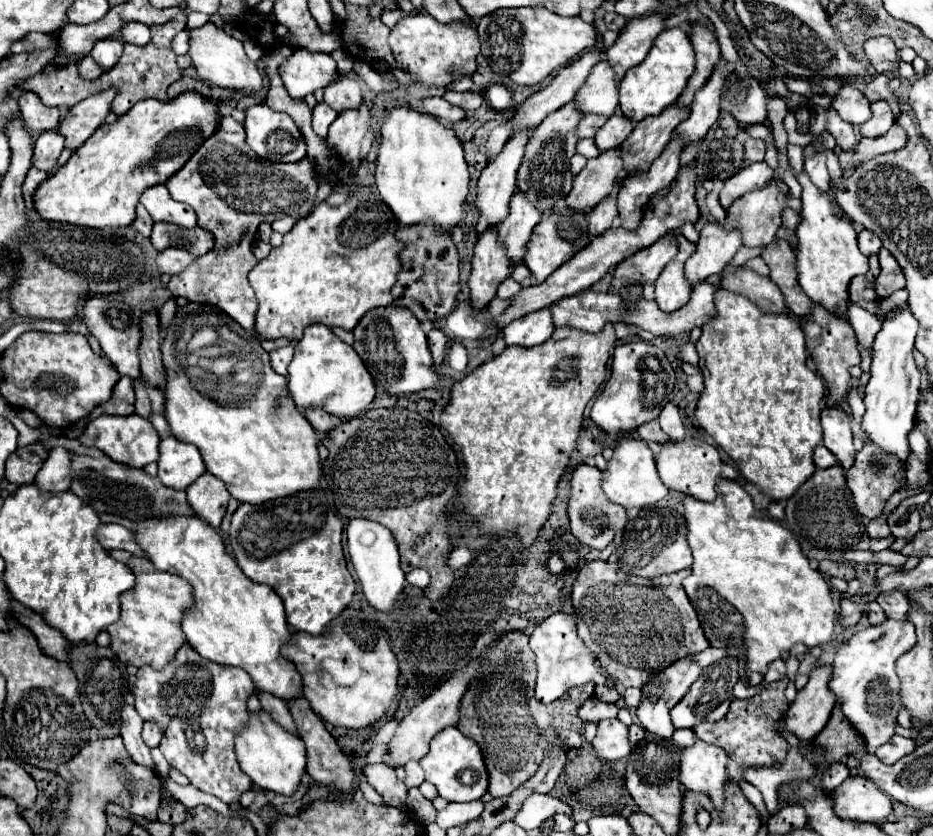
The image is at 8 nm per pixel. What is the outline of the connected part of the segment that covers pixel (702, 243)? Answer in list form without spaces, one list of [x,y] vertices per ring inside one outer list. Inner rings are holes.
[[[706,223],[696,243],[694,255],[686,261],[686,279],[694,285],[708,275],[720,273],[742,247],[742,233],[738,229],[726,231],[722,223]]]

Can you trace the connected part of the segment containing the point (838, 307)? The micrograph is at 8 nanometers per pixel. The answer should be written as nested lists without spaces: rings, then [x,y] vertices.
[[[796,173],[796,179],[802,185],[802,221],[796,227],[798,283],[814,303],[842,317],[846,315],[848,283],[852,277],[864,275],[868,271],[868,257],[858,249],[854,225],[834,213],[834,189],[818,191],[818,187],[814,187],[806,173]]]

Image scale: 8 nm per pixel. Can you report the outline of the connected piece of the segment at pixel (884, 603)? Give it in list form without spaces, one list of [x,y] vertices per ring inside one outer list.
[[[884,591],[884,593],[878,593],[876,603],[884,609],[886,617],[900,619],[900,621],[906,619],[906,613],[910,609],[910,603],[906,601],[906,595],[900,593],[900,591]]]

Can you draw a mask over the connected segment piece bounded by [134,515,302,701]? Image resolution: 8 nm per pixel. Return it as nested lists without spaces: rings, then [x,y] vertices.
[[[166,517],[166,519],[150,519],[140,521],[138,531],[134,533],[138,545],[148,553],[148,559],[160,569],[174,575],[184,577],[194,587],[196,607],[184,617],[182,631],[186,635],[186,641],[202,655],[204,659],[210,659],[212,663],[224,661],[224,665],[242,667],[254,681],[256,689],[260,693],[272,693],[278,699],[292,701],[300,697],[302,693],[302,677],[298,675],[292,661],[288,661],[280,651],[282,647],[292,639],[292,633],[288,629],[286,617],[284,617],[284,605],[282,599],[274,593],[272,587],[260,585],[250,581],[236,561],[226,553],[222,537],[212,529],[208,523],[204,523],[198,517]]]

